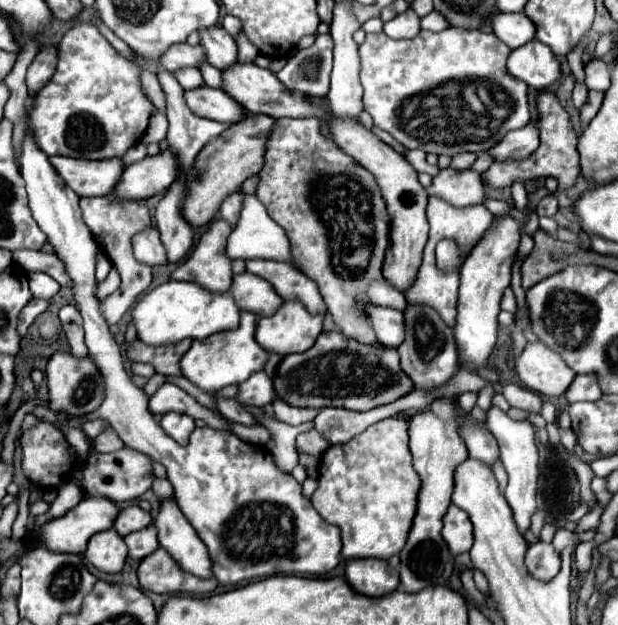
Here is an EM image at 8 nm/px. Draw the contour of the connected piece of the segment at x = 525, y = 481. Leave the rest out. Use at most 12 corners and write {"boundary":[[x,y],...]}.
{"boundary":[[497,406],[485,418],[509,474],[519,532],[537,508],[535,428]]}

